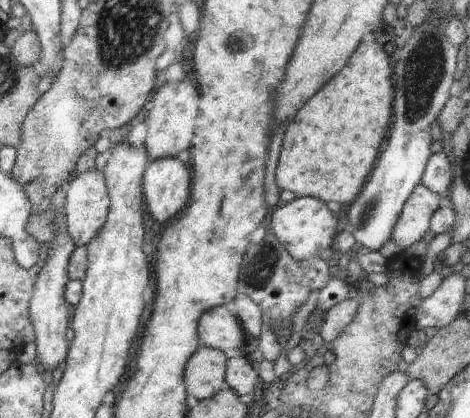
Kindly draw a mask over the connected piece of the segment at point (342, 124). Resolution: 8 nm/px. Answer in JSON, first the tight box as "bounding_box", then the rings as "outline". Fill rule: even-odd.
{"bounding_box":[276,41,395,204],"outline":[[[362,41],[348,57],[346,66],[318,92],[316,98],[312,98],[296,120],[288,124],[276,166],[276,182],[282,191],[290,190],[296,197],[314,197],[325,203],[351,204],[367,181],[364,176],[372,172],[380,144],[390,130],[395,81],[393,60],[376,41]]]}

